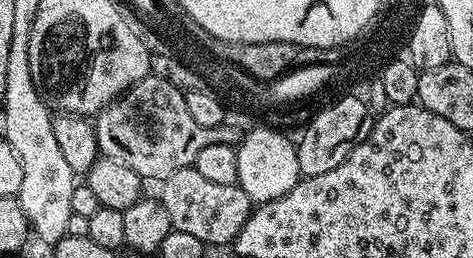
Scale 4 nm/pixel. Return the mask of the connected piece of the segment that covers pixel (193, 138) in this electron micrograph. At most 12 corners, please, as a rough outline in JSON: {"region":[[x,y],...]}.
{"region":[[146,76],[96,115],[97,149],[143,180],[193,165],[203,128],[183,91]]}

